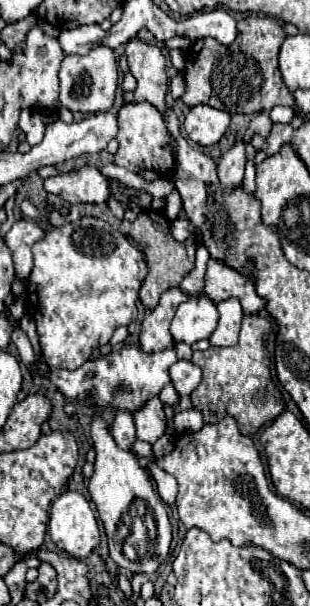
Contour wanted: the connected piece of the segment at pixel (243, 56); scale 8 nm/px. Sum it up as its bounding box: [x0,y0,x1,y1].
[186,16,294,114]

